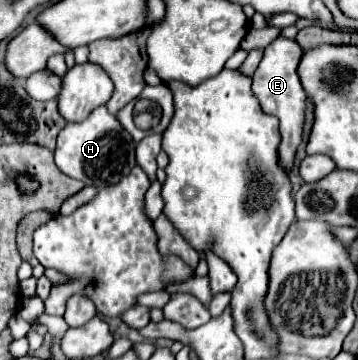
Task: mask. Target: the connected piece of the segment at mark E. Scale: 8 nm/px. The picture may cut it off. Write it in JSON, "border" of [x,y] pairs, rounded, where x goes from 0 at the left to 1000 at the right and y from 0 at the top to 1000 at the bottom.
{"border":[[[774,103],[751,131],[740,131],[735,164],[729,164],[718,197],[707,203],[707,242],[701,242],[707,264],[723,275],[729,308],[746,314],[746,319],[768,319],[779,331],[785,397],[779,397],[779,414],[774,414],[774,442],[785,453],[785,464],[796,469],[796,481],[813,481],[824,419],[841,397],[846,347],[852,347],[858,258],[841,242],[841,225],[835,225],[835,208],[830,208],[830,181],[841,169],[841,153],[846,153],[846,142],[830,125],[830,114]]]}

